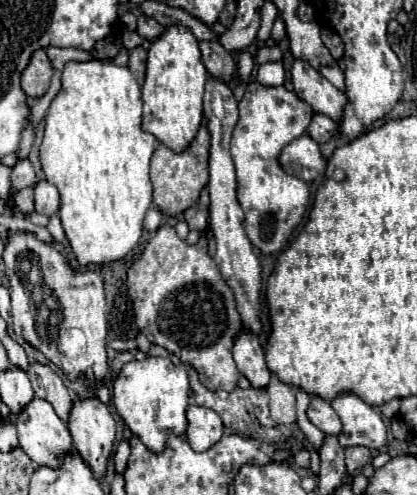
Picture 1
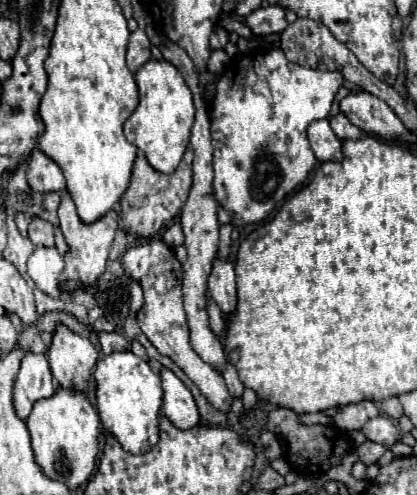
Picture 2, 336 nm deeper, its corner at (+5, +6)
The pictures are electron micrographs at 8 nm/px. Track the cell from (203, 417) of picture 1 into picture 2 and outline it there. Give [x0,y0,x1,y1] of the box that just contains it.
[160,368,200,430]

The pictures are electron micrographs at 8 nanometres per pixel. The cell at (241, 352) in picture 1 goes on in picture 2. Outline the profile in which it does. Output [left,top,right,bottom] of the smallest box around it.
[208,258,236,314]

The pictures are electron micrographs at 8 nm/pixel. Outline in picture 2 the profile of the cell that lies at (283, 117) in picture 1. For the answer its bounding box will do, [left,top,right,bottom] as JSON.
[212,50,344,224]

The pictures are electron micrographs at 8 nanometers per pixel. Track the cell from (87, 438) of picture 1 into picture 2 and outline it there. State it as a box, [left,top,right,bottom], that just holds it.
[46,324,98,390]

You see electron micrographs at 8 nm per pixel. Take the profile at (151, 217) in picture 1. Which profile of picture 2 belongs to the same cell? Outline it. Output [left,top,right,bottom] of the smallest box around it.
[58,192,118,290]

